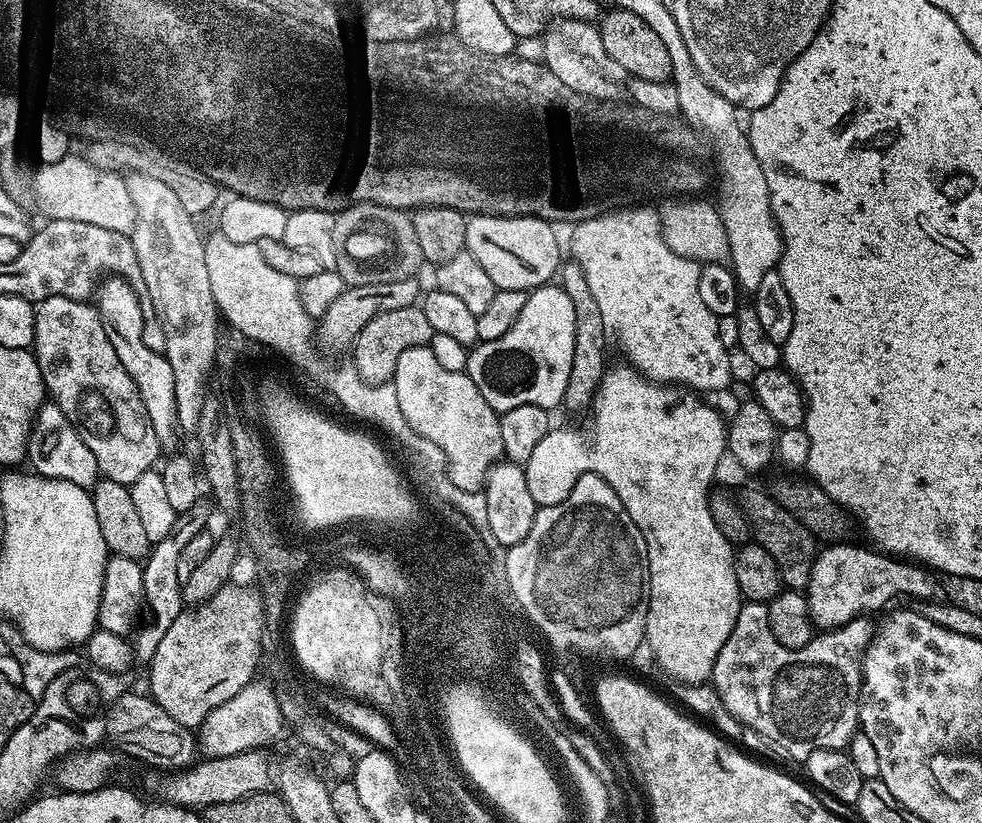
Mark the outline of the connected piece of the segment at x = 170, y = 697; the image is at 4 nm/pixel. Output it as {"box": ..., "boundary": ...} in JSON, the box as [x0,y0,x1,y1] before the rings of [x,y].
{"box":[148,588,258,730],"boundary":[[[219,588],[212,597],[195,610],[181,611],[178,618],[172,620],[170,630],[161,635],[161,641],[150,654],[152,665],[148,668],[148,688],[153,700],[182,726],[196,730],[200,723],[222,702],[230,702],[238,690],[251,684],[248,673],[252,670],[253,657],[256,655],[258,617],[255,600],[241,592],[223,591]]]}

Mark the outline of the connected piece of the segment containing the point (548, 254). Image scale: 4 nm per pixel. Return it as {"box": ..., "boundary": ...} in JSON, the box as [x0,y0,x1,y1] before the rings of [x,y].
{"box":[466,215,562,292],"boundary":[[[473,215],[466,226],[467,252],[490,274],[497,290],[528,292],[549,283],[557,275],[562,263],[560,240],[551,223],[533,216],[477,216]]]}

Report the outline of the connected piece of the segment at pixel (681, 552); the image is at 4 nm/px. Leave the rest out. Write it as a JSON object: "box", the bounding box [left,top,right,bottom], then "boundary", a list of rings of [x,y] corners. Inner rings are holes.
{"box":[523,362,742,682],"boundary":[[[622,362],[617,368],[609,367],[604,376],[601,377],[600,384],[596,387],[596,393],[590,401],[592,421],[585,428],[559,428],[559,426],[549,428],[546,438],[542,438],[542,442],[538,442],[534,454],[530,454],[527,464],[523,465],[526,474],[526,486],[530,490],[530,498],[534,498],[536,505],[541,508],[554,506],[558,502],[562,502],[570,494],[574,482],[586,470],[591,470],[594,474],[601,476],[616,491],[622,506],[626,506],[626,514],[630,514],[634,526],[638,526],[638,530],[644,533],[644,541],[649,556],[649,610],[646,614],[644,632],[647,647],[652,647],[652,652],[656,655],[661,670],[669,672],[676,680],[684,680],[680,682],[704,682],[711,677],[712,667],[718,658],[718,650],[722,650],[726,638],[730,636],[730,630],[734,626],[742,603],[738,584],[734,578],[734,566],[732,565],[734,559],[733,545],[723,536],[722,531],[718,530],[708,505],[709,493],[714,488],[712,479],[716,476],[716,467],[719,466],[720,459],[726,456],[728,424],[726,420],[720,417],[719,410],[711,408],[704,400],[707,399],[701,398],[695,391],[689,390],[687,387],[677,386],[674,383],[656,383],[649,380],[647,377],[640,375],[635,368]]]}

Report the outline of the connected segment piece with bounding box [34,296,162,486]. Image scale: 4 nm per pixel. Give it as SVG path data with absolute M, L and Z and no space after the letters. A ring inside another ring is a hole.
M51 296L39 301L35 309L34 355L42 370L44 386L51 403L58 405L74 430L78 430L82 442L90 446L90 454L94 454L100 467L99 475L105 480L130 486L138 478L142 478L142 474L153 471L162 456L158 434L154 434L154 426L150 426L150 418L146 414L146 406L142 406L142 398L138 394L138 386L134 386L134 378L130 378L122 362L118 362L118 354L114 346L110 346L110 338L106 338L100 316L91 303Z

